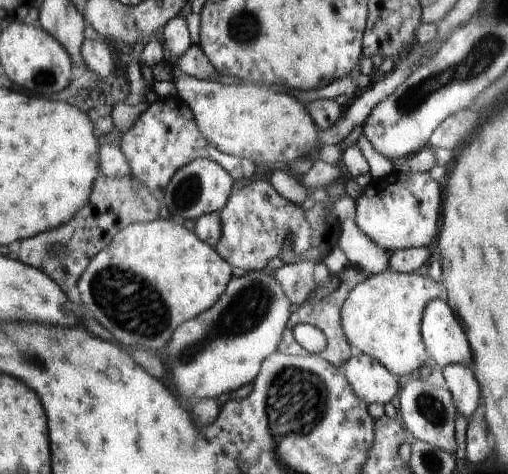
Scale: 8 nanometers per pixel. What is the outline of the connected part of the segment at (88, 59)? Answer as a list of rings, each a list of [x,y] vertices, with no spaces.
[[[104,38],[94,40],[84,39],[81,44],[81,58],[88,69],[98,76],[106,78],[115,72],[114,60],[112,60],[112,48]]]

